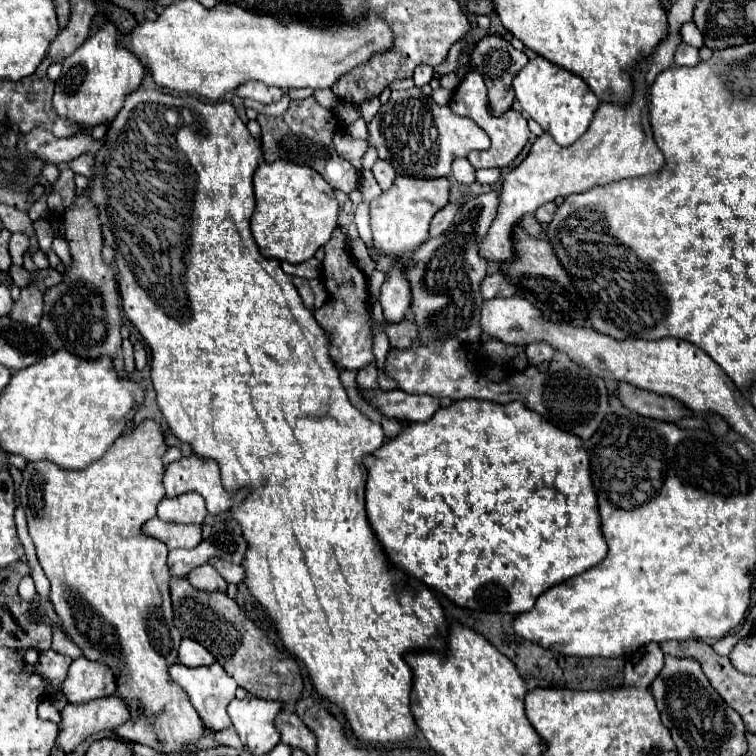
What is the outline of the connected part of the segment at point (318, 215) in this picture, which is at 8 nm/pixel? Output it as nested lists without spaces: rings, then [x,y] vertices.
[[[284,160],[272,164],[262,162],[254,174],[254,196],[256,206],[250,228],[264,258],[292,264],[310,260],[338,226],[338,200],[334,198],[332,186],[308,166]]]

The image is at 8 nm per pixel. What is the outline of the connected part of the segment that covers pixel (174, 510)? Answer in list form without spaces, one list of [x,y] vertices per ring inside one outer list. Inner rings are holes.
[[[188,492],[176,498],[164,498],[158,506],[158,518],[172,524],[202,524],[208,510],[204,498],[196,492]]]

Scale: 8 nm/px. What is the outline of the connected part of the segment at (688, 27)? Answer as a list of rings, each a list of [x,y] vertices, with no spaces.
[[[686,22],[686,24],[682,24],[680,34],[682,34],[682,42],[688,42],[690,46],[702,48],[702,34],[698,32],[698,28],[696,28],[694,22]]]

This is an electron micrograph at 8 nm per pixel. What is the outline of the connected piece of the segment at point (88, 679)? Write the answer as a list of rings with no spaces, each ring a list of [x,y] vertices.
[[[76,658],[70,664],[70,672],[62,682],[62,694],[70,704],[86,704],[98,698],[114,694],[114,674],[108,666]]]

